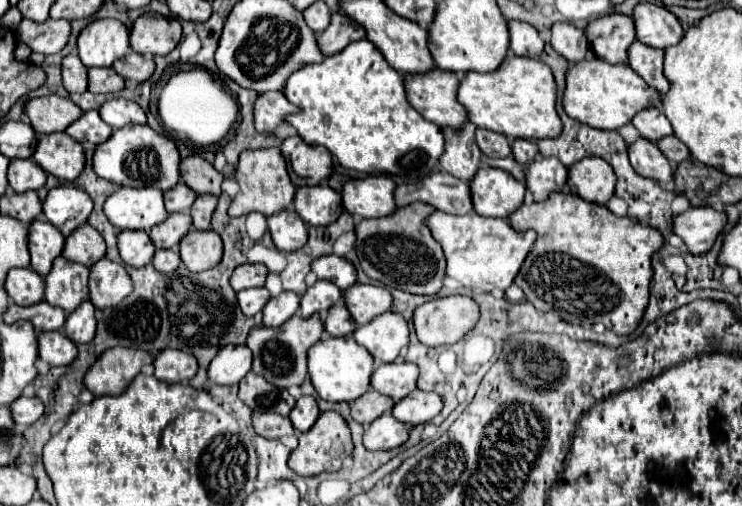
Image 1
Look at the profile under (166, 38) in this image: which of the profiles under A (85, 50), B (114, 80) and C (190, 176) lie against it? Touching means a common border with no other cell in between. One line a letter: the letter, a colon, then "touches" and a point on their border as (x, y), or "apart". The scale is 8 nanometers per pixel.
A: touches (129, 40)
B: apart
C: apart

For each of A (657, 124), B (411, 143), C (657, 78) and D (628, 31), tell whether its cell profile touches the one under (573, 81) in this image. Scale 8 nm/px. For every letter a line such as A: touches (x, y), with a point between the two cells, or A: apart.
A: touches (641, 110)
B: apart
C: touches (642, 78)
D: touches (609, 62)

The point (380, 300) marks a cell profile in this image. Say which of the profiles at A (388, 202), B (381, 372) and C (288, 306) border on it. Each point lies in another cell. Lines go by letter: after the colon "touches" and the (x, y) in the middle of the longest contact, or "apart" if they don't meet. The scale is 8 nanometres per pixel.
A: apart
B: apart
C: apart

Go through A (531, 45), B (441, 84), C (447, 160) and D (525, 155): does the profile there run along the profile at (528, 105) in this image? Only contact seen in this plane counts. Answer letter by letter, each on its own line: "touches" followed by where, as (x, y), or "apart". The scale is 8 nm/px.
A: touches (523, 56)
B: touches (460, 102)
C: touches (473, 123)
D: touches (525, 138)

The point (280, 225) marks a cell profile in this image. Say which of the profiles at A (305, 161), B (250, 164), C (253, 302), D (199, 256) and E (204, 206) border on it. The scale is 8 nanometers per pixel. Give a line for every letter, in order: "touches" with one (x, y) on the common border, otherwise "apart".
A: apart
B: touches (279, 212)
C: apart
D: apart
E: apart

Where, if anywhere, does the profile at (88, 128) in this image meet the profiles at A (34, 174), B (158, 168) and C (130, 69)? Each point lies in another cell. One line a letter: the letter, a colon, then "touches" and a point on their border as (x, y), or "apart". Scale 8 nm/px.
A: apart
B: touches (106, 139)
C: apart

